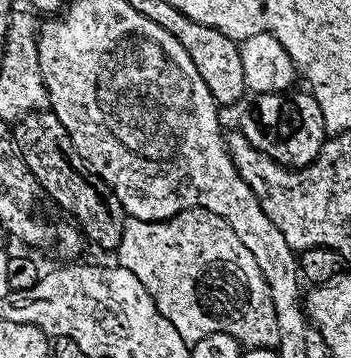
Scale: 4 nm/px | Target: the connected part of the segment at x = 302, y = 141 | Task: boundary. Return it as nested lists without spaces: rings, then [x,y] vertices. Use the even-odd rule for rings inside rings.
[[[279,92],[257,95],[254,106],[254,118],[246,118],[240,126],[240,132],[254,145],[258,154],[263,154],[282,166],[301,168],[316,160],[322,143],[328,137],[324,116],[320,104],[313,93],[294,94]]]

